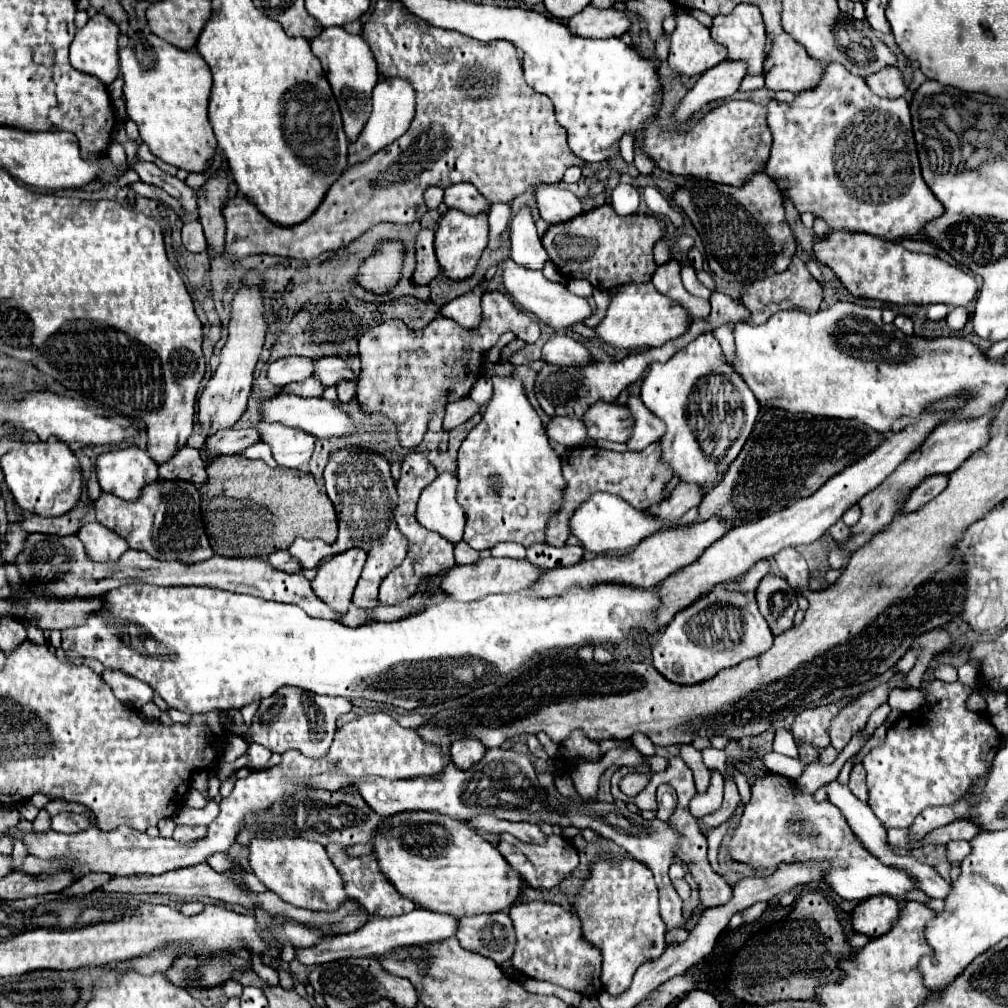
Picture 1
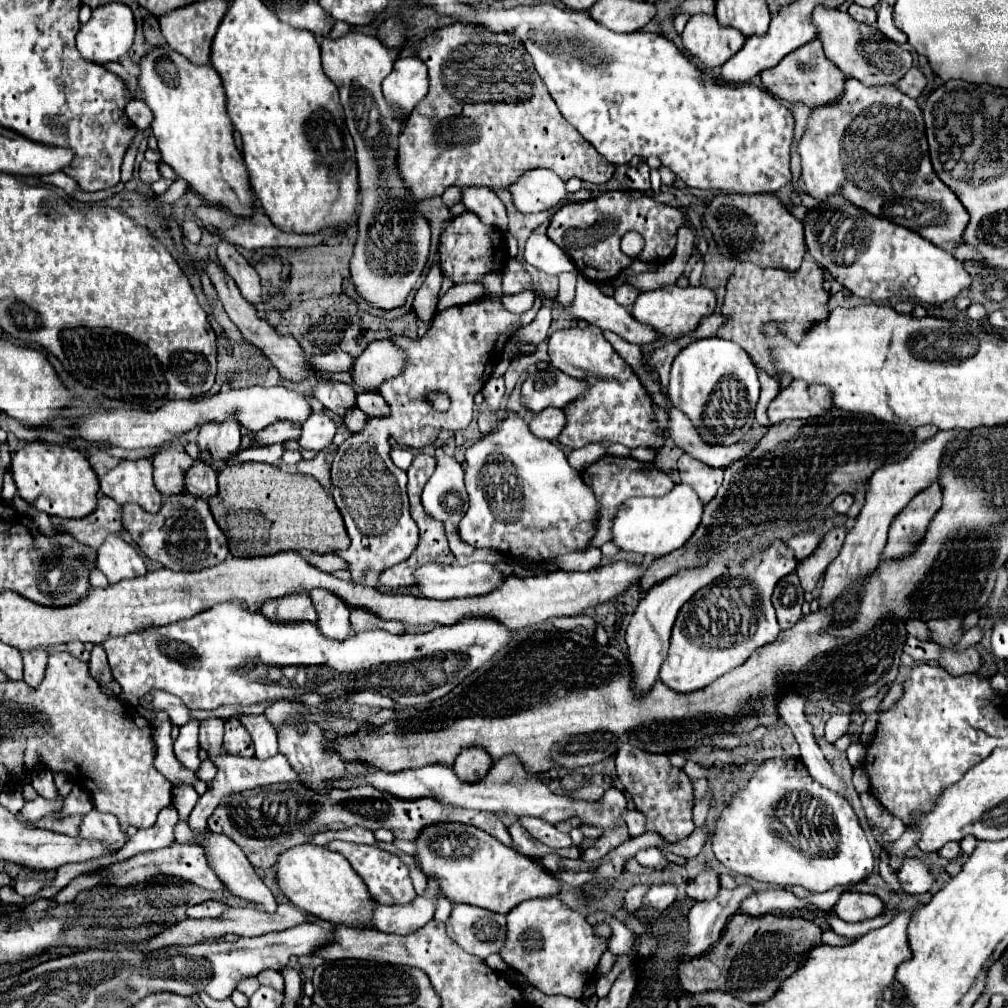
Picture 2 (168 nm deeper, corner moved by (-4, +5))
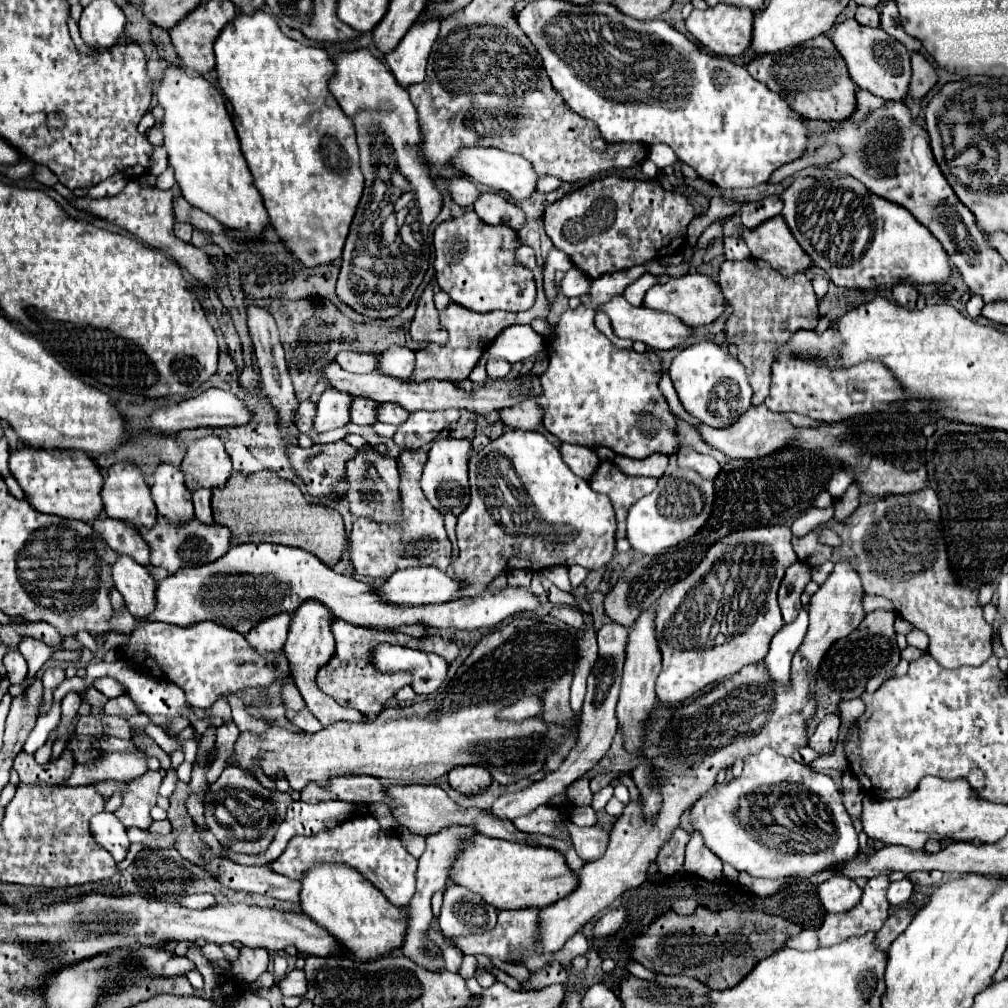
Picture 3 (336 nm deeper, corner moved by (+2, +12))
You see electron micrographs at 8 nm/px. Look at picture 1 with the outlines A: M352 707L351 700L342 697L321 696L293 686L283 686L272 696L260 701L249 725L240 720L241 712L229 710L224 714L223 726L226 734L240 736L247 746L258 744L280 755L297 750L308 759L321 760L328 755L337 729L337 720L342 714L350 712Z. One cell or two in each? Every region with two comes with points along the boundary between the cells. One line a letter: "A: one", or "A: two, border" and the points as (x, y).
A: one

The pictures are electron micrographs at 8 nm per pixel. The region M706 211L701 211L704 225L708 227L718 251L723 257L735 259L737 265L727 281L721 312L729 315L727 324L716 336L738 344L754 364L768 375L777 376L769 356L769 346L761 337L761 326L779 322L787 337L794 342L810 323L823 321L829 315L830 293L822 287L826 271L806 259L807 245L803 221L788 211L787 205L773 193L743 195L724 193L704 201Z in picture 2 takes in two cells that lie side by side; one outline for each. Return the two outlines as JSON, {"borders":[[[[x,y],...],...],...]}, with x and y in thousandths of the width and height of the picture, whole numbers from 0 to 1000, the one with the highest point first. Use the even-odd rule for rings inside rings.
{"borders":[[[[763,190],[747,193],[718,191],[717,194],[708,193],[697,203],[700,203],[700,209],[695,209],[698,223],[706,231],[717,255],[778,269],[791,269],[799,258],[801,243],[797,219],[790,217],[771,193]]],[[[796,258],[791,269],[756,266],[748,262],[731,260],[727,273],[721,279],[720,292],[715,310],[723,313],[721,321],[710,329],[710,333],[732,341],[748,361],[762,372],[771,373],[763,353],[763,343],[755,334],[755,323],[762,319],[773,319],[781,334],[788,339],[795,335],[795,329],[804,320],[816,318],[822,313],[823,291],[815,285],[819,269],[809,258]]]]}

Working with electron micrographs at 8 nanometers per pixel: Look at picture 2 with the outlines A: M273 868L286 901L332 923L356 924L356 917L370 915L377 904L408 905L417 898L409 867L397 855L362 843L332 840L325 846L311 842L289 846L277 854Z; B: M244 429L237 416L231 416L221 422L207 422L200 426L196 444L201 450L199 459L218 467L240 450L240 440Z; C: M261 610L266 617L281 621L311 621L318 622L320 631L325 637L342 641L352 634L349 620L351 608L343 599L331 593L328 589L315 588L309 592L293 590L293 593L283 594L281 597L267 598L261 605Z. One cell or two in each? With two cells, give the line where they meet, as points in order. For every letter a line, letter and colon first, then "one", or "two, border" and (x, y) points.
A: two, border (324, 846), (339, 852), (345, 858), (365, 884), (369, 896), (377, 903)
B: one
C: two, border (309, 592), (309, 597), (316, 611), (317, 621)

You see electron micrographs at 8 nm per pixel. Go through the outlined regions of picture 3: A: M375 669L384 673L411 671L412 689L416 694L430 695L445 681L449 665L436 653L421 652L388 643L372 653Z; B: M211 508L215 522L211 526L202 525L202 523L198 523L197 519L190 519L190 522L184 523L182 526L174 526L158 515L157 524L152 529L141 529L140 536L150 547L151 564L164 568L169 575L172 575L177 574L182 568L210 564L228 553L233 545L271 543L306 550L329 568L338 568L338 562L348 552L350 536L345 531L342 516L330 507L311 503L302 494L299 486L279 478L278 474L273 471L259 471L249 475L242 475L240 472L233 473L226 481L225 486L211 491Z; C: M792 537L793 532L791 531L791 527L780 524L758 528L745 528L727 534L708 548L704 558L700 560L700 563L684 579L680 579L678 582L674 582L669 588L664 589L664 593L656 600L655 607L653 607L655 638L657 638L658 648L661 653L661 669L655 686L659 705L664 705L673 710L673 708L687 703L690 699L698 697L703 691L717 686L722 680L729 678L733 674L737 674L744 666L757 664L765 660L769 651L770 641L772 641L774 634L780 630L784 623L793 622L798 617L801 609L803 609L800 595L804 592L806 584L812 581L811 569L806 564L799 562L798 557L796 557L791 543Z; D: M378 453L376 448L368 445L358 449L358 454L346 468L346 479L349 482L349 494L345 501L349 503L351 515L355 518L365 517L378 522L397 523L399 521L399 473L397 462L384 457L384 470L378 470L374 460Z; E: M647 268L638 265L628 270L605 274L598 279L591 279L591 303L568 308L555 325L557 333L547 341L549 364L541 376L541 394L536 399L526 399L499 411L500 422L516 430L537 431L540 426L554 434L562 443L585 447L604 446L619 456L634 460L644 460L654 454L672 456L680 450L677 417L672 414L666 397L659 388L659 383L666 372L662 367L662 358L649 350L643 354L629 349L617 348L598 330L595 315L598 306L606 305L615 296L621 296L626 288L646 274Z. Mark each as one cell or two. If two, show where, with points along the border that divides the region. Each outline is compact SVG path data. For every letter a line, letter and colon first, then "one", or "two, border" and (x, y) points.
A: one
B: two, border (215, 523), (223, 525), (229, 531), (230, 541), (233, 544)
C: two, border (797, 561), (785, 571), (777, 590), (776, 599), (781, 617), (785, 622)
D: one
E: two, border (535, 399), (535, 403), (542, 411), (542, 424)

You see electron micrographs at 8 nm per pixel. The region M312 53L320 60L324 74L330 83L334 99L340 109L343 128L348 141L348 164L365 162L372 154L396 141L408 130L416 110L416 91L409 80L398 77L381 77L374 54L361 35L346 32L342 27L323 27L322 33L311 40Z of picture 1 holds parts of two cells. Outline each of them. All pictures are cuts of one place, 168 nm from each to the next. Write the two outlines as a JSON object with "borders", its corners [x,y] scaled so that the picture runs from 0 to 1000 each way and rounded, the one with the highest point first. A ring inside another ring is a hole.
{"borders":[[[[320,27],[319,33],[309,40],[310,53],[317,60],[327,82],[331,98],[337,108],[340,127],[345,140],[353,141],[369,112],[369,92],[379,76],[371,54],[358,35],[343,32],[339,27]]],[[[380,76],[373,82],[369,92],[369,112],[365,122],[362,122],[353,141],[347,142],[345,149],[345,163],[351,165],[362,161],[369,153],[375,151],[393,140],[405,129],[411,118],[413,109],[413,90],[406,79],[395,76]]]]}

